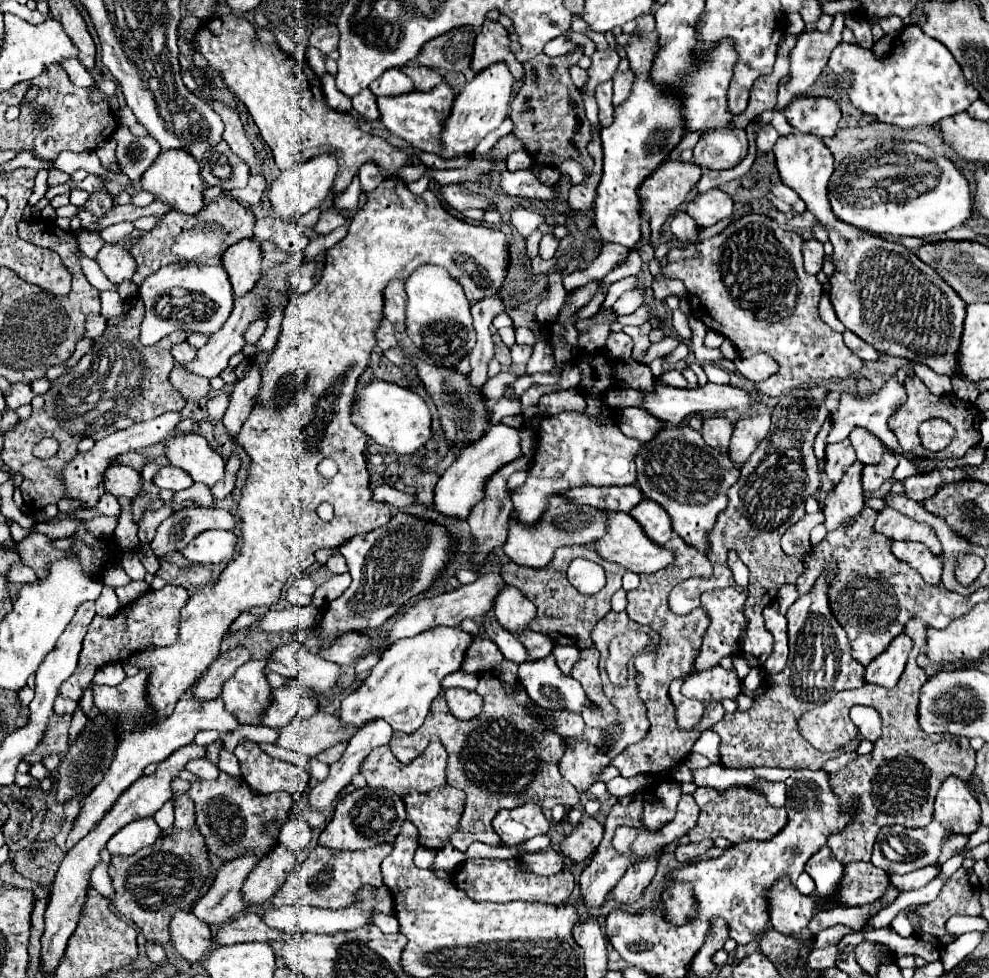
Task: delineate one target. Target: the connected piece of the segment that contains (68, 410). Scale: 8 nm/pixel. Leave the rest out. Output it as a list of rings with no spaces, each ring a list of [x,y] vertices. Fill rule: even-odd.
[[[133,297],[125,301],[125,313],[121,317],[107,321],[107,329],[95,341],[95,347],[83,355],[73,369],[55,379],[47,393],[33,399],[33,415],[5,435],[1,459],[11,471],[23,477],[19,489],[29,509],[41,511],[45,505],[59,503],[67,497],[67,489],[63,489],[63,481],[59,481],[59,469],[79,453],[77,443],[83,437],[103,439],[165,411],[179,411],[185,407],[185,401],[169,383],[169,373],[175,365],[171,345],[183,343],[187,333],[173,331],[155,345],[145,347],[139,341],[139,323],[143,323],[143,301]],[[43,437],[55,437],[59,441],[59,451],[53,455],[53,475],[49,463],[33,455],[33,447]]]

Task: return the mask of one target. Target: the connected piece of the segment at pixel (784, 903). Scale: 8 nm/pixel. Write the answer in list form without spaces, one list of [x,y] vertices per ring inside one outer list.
[[[787,879],[777,881],[771,887],[771,891],[767,893],[767,897],[769,897],[771,925],[779,933],[795,933],[797,935],[801,929],[807,927],[809,919],[815,913],[813,899],[801,895]]]

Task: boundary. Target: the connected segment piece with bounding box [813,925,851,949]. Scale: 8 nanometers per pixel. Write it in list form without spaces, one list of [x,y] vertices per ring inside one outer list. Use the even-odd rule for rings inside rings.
[[[845,925],[829,927],[829,929],[821,931],[821,933],[815,937],[815,945],[813,945],[813,949],[823,949],[823,947],[827,947],[827,945],[837,945],[837,943],[841,941],[841,937],[847,935],[847,933],[851,933],[851,929],[845,927]]]

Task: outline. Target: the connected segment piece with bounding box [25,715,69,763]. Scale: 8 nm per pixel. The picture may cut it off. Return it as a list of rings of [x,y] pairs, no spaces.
[[[53,715],[41,745],[25,757],[27,763],[39,763],[49,755],[65,755],[69,750],[69,721],[67,715]]]

